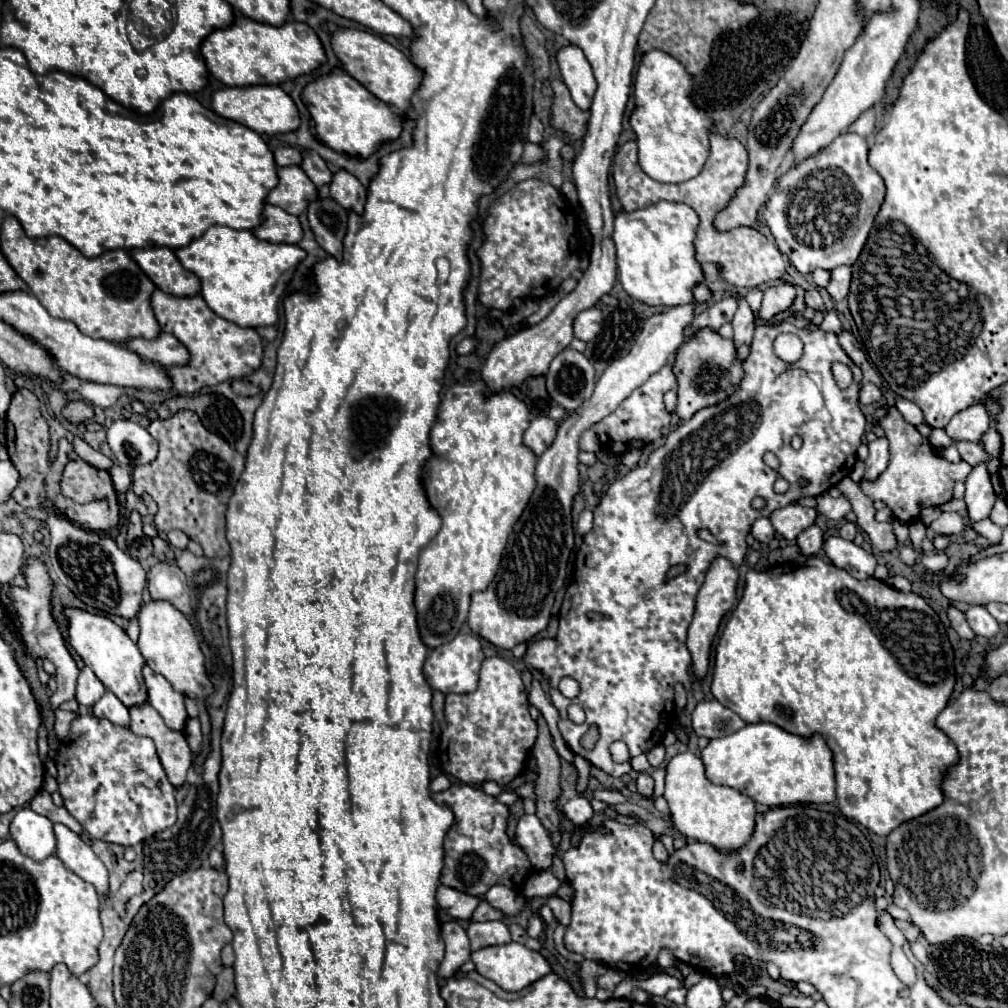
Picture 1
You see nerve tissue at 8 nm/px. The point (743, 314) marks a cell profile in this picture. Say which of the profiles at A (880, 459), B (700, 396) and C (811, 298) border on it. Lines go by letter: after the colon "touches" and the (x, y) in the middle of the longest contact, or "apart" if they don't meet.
A: apart
B: touches (734, 343)
C: apart

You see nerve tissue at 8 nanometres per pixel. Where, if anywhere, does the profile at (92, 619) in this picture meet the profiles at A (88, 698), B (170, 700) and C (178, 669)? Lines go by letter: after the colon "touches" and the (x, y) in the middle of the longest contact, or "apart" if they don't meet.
A: touches (96, 676)
B: touches (144, 682)
C: touches (140, 652)

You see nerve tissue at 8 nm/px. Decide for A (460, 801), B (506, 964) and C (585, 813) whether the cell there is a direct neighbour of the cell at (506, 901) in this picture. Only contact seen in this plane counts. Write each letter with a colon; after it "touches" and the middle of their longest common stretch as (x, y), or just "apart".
A: touches (504, 885)
B: apart
C: apart

